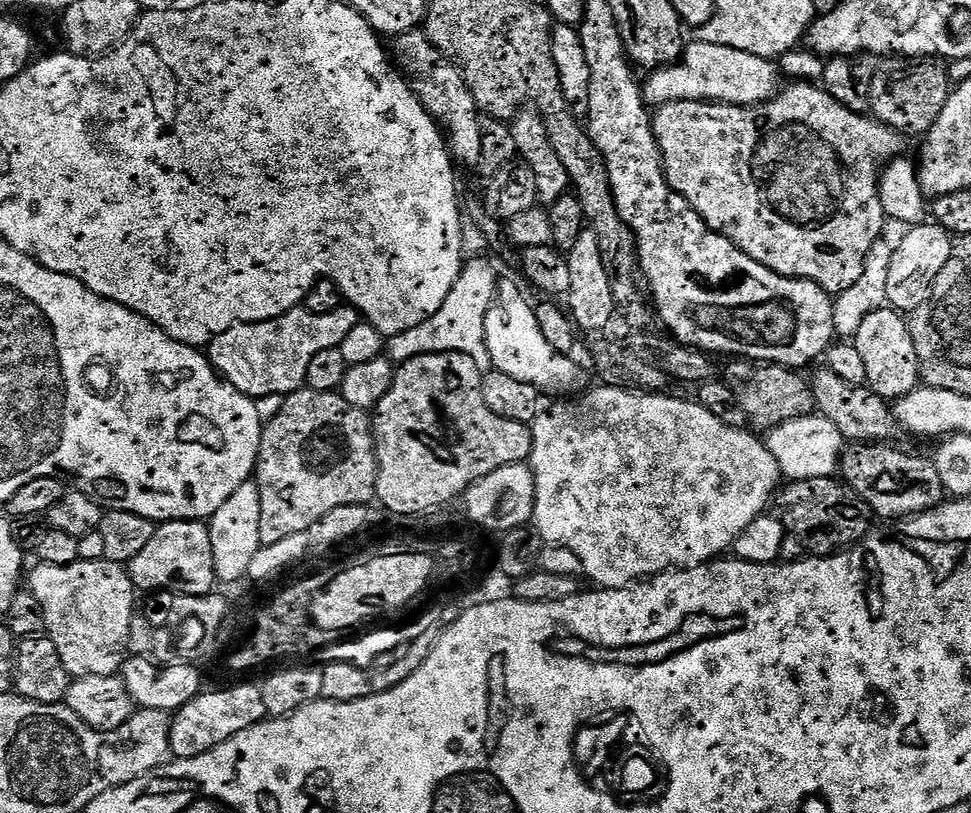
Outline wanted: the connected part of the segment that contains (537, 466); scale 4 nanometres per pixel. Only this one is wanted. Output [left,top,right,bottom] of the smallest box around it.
[530,386,782,589]

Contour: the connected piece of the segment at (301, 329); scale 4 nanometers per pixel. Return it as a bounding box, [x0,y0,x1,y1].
[206,306,362,398]

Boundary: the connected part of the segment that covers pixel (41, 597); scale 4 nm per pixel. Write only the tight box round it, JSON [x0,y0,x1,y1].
[26,559,138,676]

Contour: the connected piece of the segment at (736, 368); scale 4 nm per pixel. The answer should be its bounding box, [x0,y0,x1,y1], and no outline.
[726,358,817,434]

